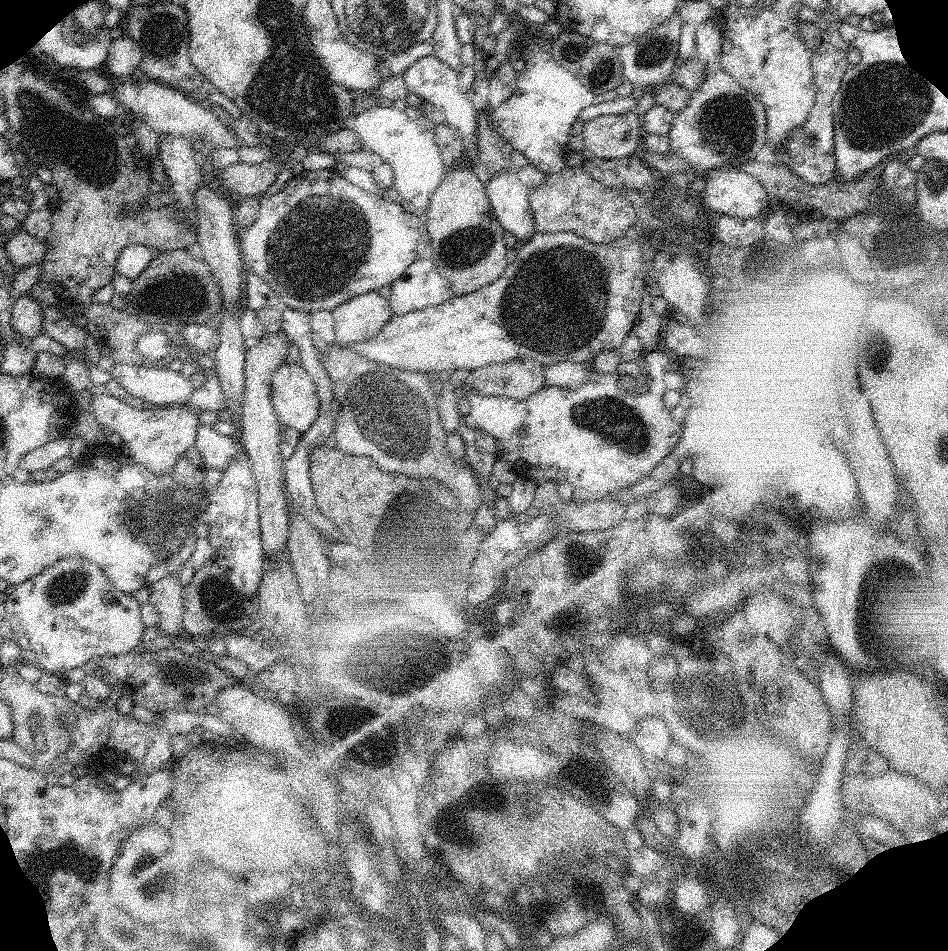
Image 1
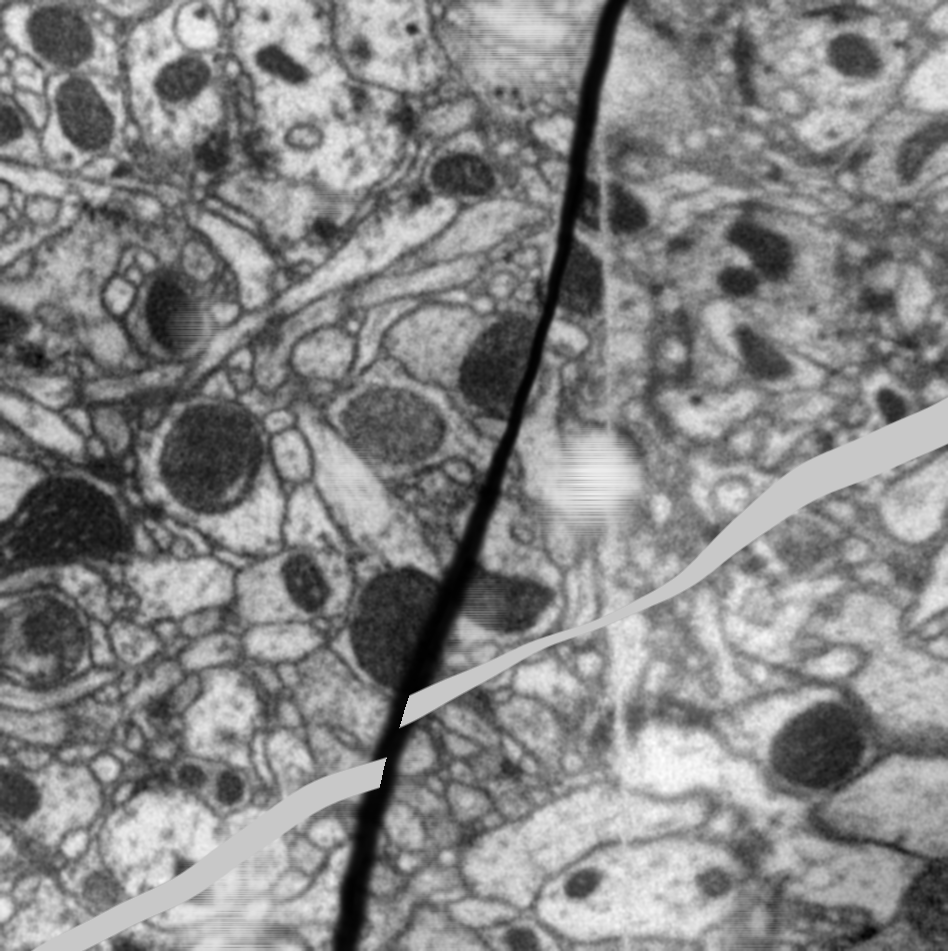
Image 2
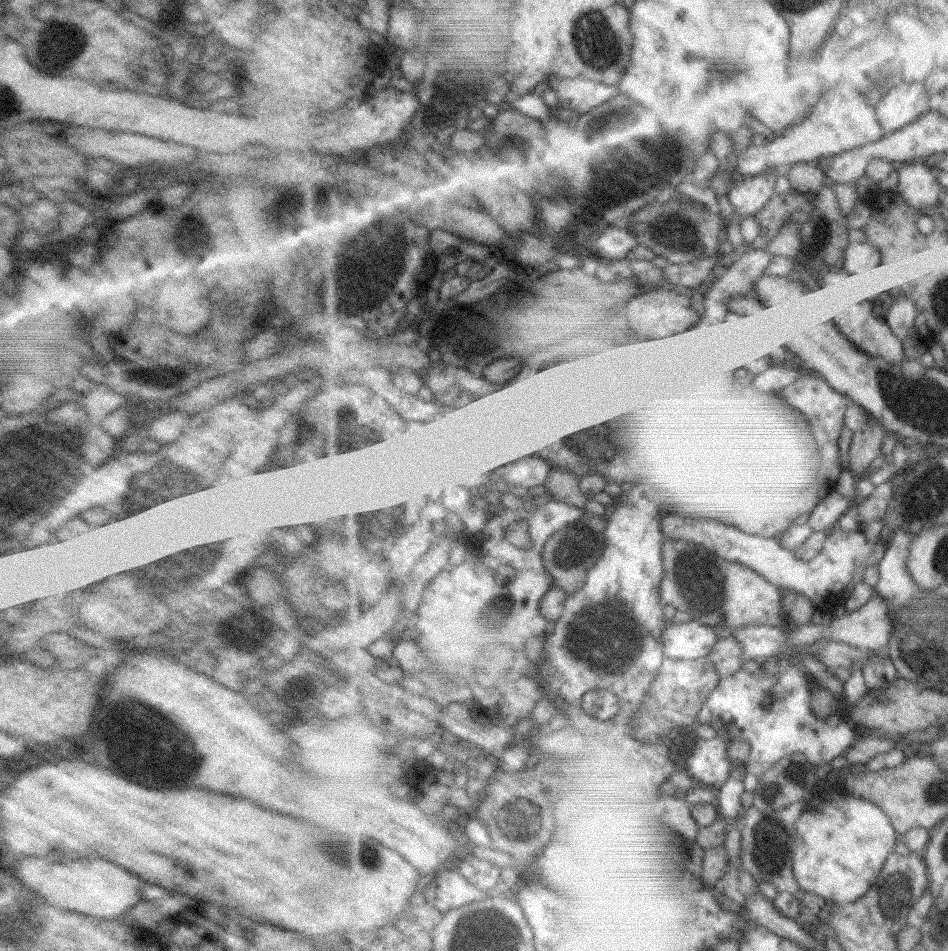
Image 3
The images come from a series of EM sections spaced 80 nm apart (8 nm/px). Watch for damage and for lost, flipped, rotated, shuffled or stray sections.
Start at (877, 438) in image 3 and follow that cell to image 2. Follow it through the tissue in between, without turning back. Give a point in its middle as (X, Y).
(107, 424)

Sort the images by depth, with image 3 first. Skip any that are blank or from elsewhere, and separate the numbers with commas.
3, 1, 2

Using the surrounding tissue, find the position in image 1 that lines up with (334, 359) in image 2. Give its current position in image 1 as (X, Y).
(307, 406)

